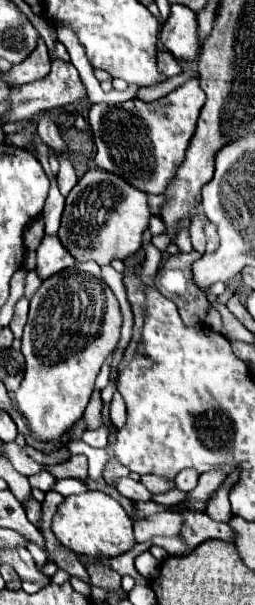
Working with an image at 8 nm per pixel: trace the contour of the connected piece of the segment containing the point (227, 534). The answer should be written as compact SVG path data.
M178 511L182 515L182 541L186 543L188 551L192 551L198 543L204 543L208 539L222 539L232 541L234 533L228 523L216 523L206 513L190 513L190 511Z

